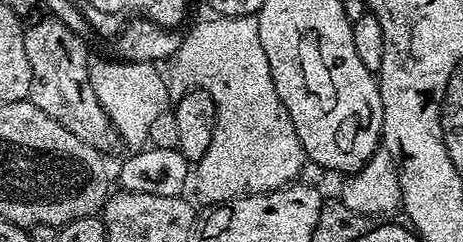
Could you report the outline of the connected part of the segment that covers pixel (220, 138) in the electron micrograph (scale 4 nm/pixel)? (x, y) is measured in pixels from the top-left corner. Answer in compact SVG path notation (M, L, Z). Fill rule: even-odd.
M210 16L207 22L198 22L190 31L185 31L182 39L182 47L179 48L176 55L178 67L174 70L174 82L178 86L185 87L187 84L197 84L204 88L214 98L214 135L212 136L212 144L208 144L208 152L204 152L202 161L196 166L196 182L198 178L198 190L202 193L202 198L209 204L221 204L223 202L231 202L233 198L244 198L247 194L267 194L273 190L281 190L283 186L291 185L295 181L294 178L302 170L302 165L307 165L308 159L304 148L300 144L300 140L296 136L296 128L292 124L292 120L288 116L288 112L284 108L284 104L280 100L280 96L276 92L276 84L272 80L272 72L268 64L268 56L264 56L264 48L260 44L260 28L258 27L257 17L249 18L224 18L221 16Z

